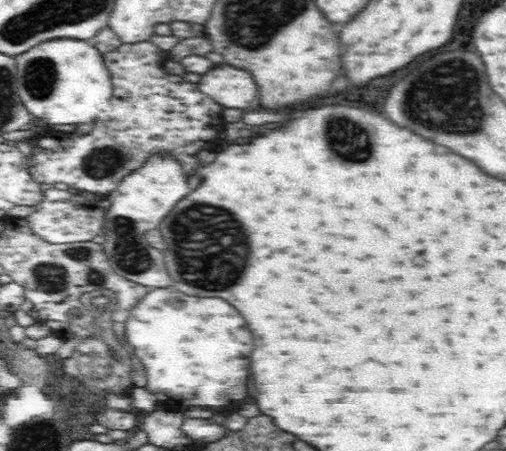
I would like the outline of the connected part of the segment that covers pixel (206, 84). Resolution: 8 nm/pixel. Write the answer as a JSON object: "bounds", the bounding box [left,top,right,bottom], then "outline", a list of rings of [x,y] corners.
{"bounds":[199,65,258,113],"outline":[[[215,65],[199,75],[199,90],[224,107],[250,113],[258,97],[258,87],[249,71],[233,65]]]}

